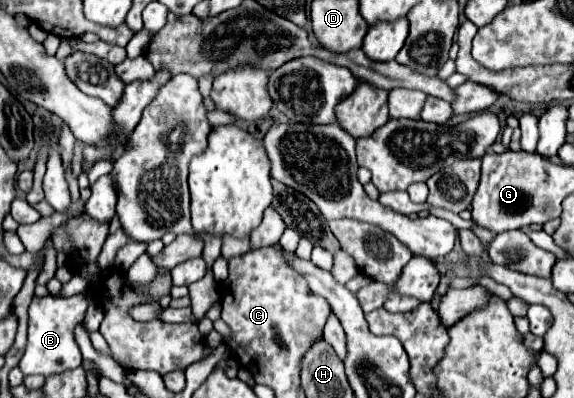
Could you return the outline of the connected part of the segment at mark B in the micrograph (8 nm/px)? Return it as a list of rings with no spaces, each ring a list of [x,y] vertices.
[[[46,295],[32,299],[28,309],[28,345],[18,365],[24,375],[50,377],[52,373],[60,373],[60,369],[74,369],[82,363],[82,353],[74,339],[74,329],[84,319],[86,307],[88,303],[84,295],[74,297]]]

